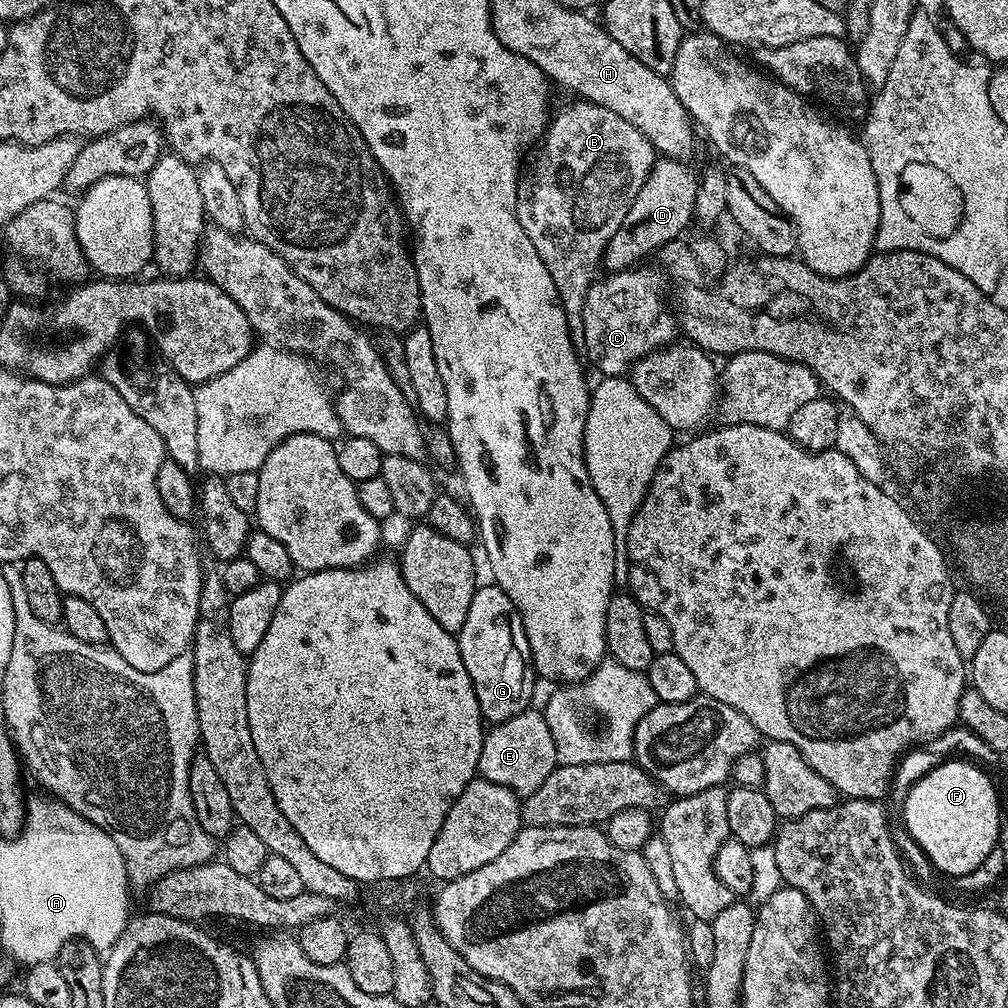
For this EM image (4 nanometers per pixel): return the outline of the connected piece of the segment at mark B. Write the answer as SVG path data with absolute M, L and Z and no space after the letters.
M577 99L575 103L551 117L542 137L544 149L536 162L536 173L518 196L518 222L534 242L542 266L554 278L572 344L584 358L588 354L584 333L586 294L597 279L596 271L601 271L604 248L614 238L614 230L622 226L638 190L646 186L658 153L642 131L614 110L588 100Z

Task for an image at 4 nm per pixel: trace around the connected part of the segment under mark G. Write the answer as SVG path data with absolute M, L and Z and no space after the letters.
M494 582L481 583L470 602L470 610L466 614L466 622L462 630L455 633L456 645L462 654L462 666L466 666L466 674L470 674L470 682L474 686L474 694L478 698L480 715L489 725L506 722L506 718L514 718L514 714L522 714L533 703L532 691L536 688L538 677L532 666L530 642L526 638L526 630L522 626L522 618L510 602L510 598Z

